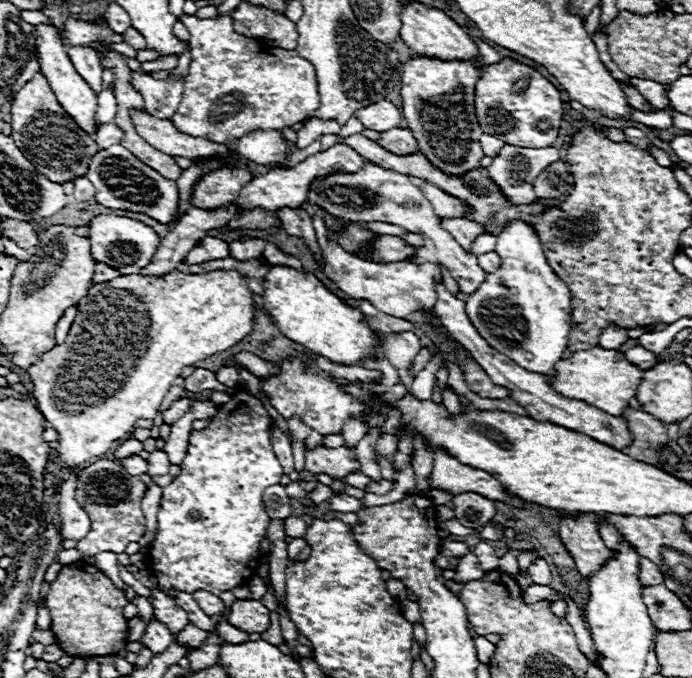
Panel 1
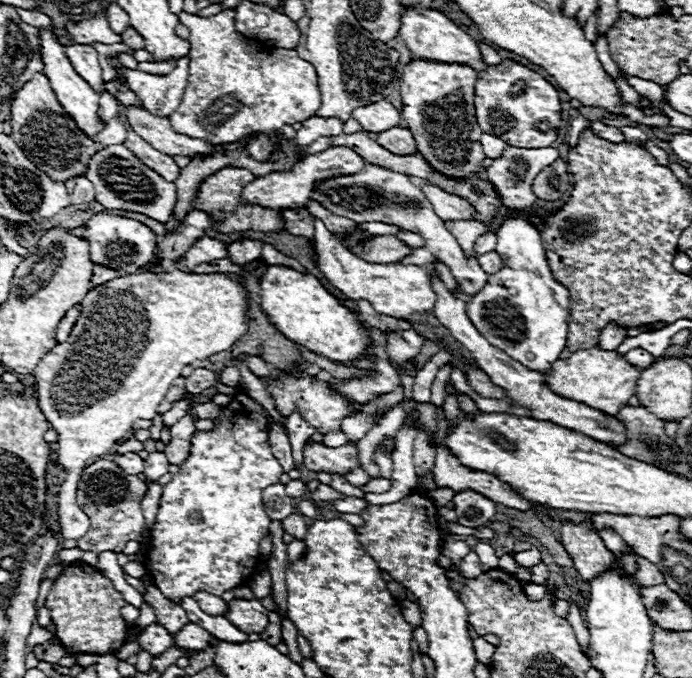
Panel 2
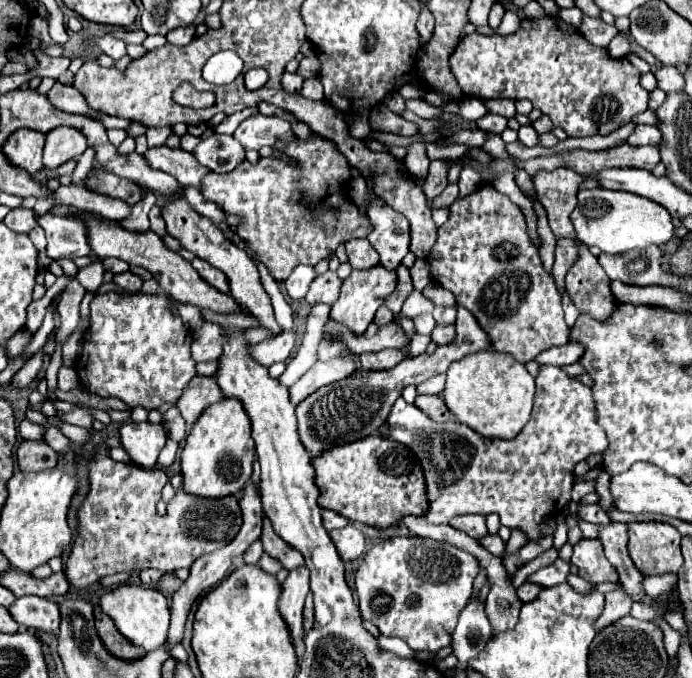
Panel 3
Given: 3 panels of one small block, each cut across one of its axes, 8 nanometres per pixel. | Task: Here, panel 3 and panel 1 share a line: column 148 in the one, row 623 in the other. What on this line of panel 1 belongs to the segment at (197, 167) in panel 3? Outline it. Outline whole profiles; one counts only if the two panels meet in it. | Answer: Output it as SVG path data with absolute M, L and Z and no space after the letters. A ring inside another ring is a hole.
M158 620L148 622L148 626L144 630L144 636L140 638L144 648L150 648L154 654L164 652L170 646L172 640L174 640L174 634L166 628L166 624L160 624Z

